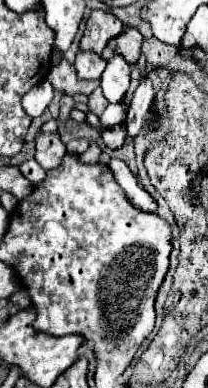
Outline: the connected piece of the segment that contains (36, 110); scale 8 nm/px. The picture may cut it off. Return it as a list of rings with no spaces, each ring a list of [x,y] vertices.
[[[48,81],[38,83],[36,87],[32,87],[24,97],[22,97],[22,109],[30,119],[36,119],[44,113],[44,109],[48,107],[48,103],[52,101],[52,93],[54,87]]]

